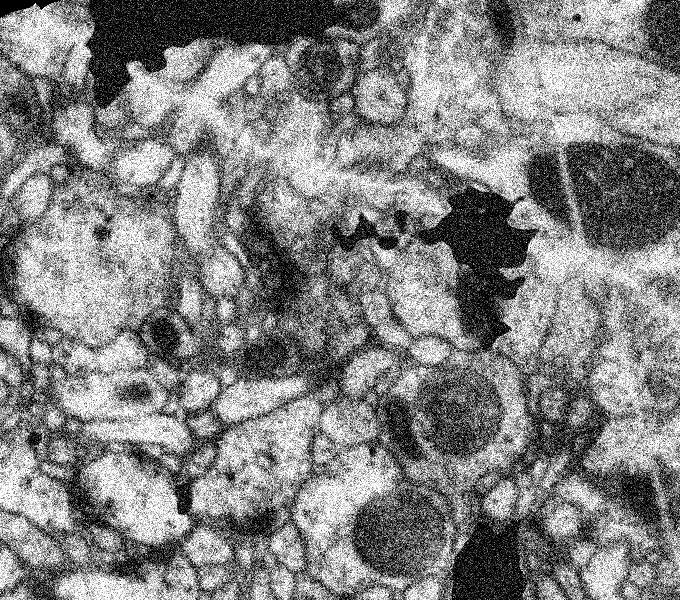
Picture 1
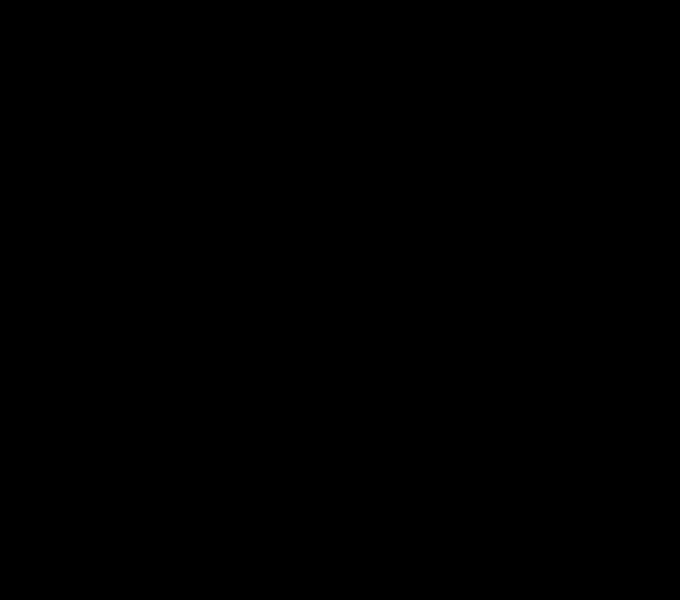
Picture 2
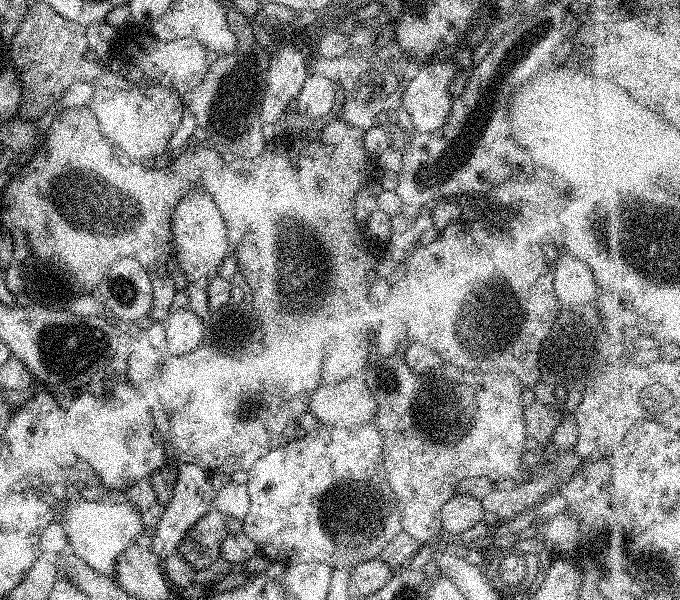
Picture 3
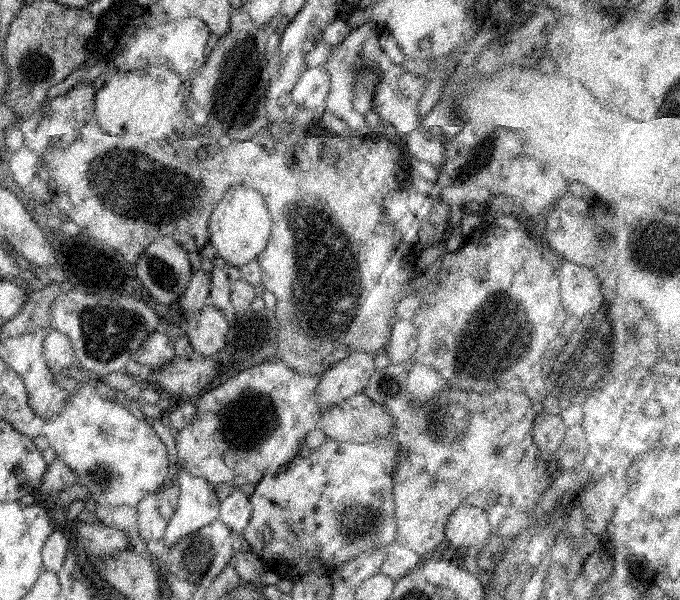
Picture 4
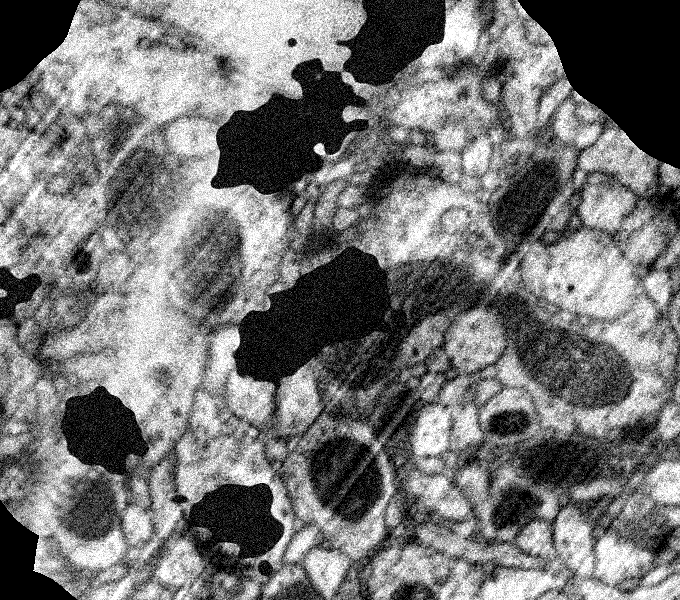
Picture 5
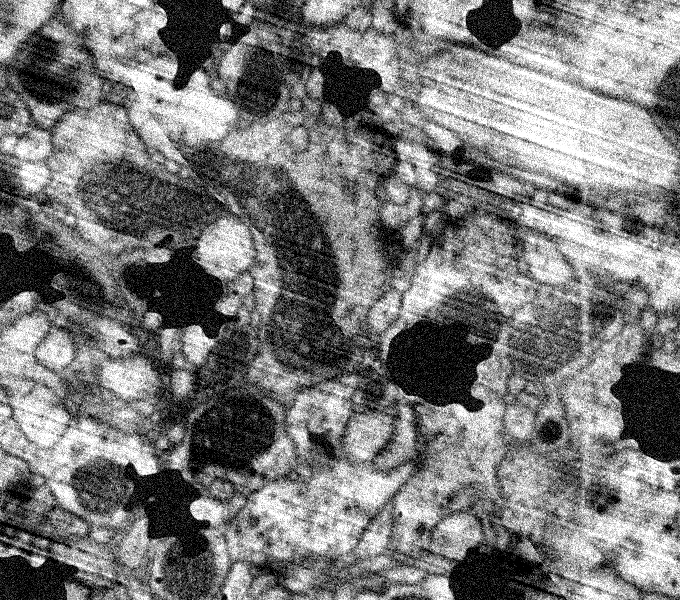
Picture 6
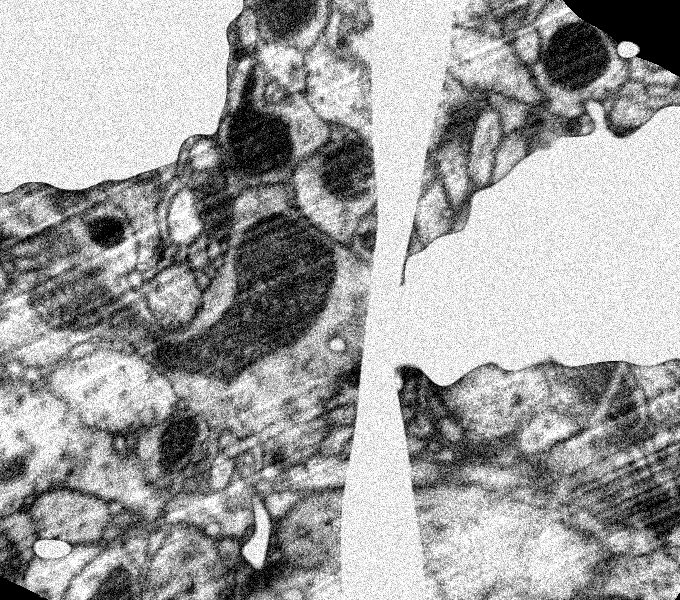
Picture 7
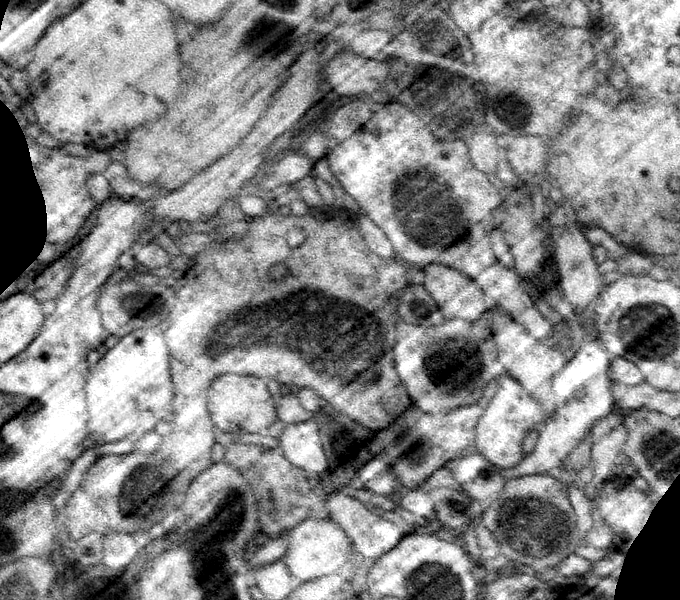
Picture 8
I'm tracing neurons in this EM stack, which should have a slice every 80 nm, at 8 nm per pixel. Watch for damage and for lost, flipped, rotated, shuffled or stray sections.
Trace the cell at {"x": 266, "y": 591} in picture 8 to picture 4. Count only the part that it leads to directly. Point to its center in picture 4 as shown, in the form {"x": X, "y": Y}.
{"x": 58, "y": 352}

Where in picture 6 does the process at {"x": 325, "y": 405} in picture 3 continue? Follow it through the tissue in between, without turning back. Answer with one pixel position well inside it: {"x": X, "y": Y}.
{"x": 367, "y": 433}

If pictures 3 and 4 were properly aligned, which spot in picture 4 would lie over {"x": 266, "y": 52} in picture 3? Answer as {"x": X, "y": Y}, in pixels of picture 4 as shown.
{"x": 262, "y": 38}

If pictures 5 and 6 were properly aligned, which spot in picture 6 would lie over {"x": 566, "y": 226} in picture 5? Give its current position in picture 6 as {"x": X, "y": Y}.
{"x": 208, "y": 71}

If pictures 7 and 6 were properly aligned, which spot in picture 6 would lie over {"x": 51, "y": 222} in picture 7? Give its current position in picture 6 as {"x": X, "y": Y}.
{"x": 77, "y": 257}

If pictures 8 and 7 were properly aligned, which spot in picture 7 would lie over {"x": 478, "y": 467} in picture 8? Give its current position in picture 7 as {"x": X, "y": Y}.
{"x": 292, "y": 84}

